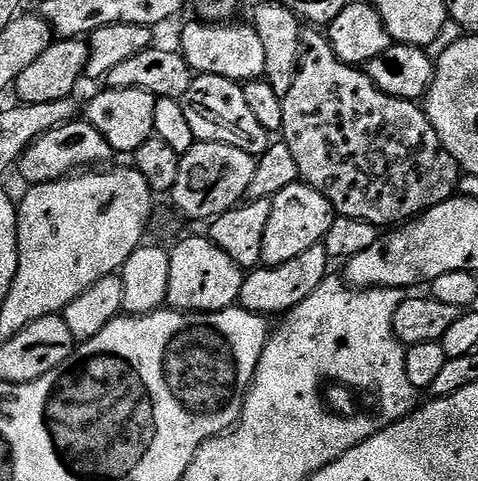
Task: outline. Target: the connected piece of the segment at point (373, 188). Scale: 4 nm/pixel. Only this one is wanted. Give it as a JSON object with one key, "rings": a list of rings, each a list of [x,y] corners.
{"rings":[[[308,26],[300,33],[300,68],[296,71],[294,86],[290,86],[290,94],[286,94],[282,98],[284,102],[282,106],[282,122],[284,123],[282,142],[286,146],[290,146],[290,154],[294,154],[294,162],[298,162],[300,180],[309,184],[314,190],[321,192],[332,203],[334,210],[339,215],[366,220],[377,228],[390,228],[409,220],[415,220],[417,216],[424,215],[434,206],[438,206],[449,200],[450,197],[457,195],[462,170],[456,165],[456,160],[450,154],[450,150],[446,150],[446,146],[442,146],[442,142],[438,138],[434,126],[428,121],[423,107],[419,103],[394,98],[390,94],[378,90],[378,86],[374,86],[374,82],[368,77],[367,71],[351,64],[342,63],[334,54],[327,35],[320,33],[319,36],[315,31],[319,32],[315,27]]]}

